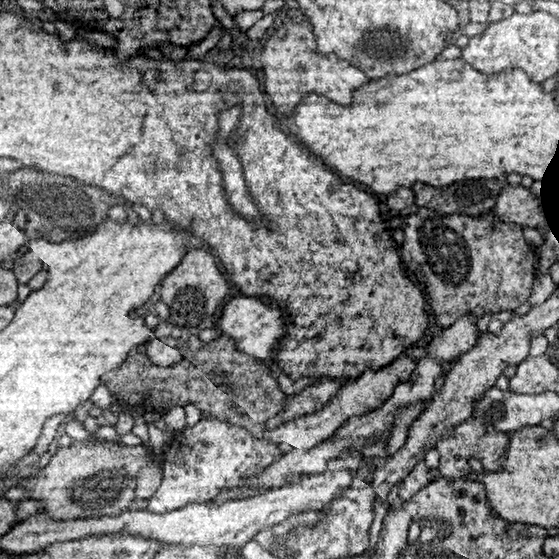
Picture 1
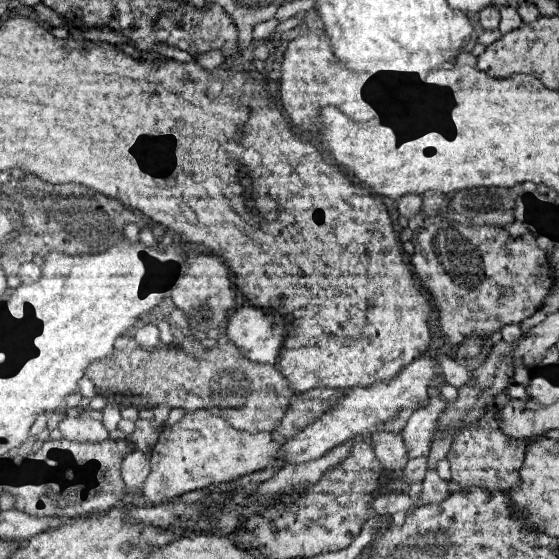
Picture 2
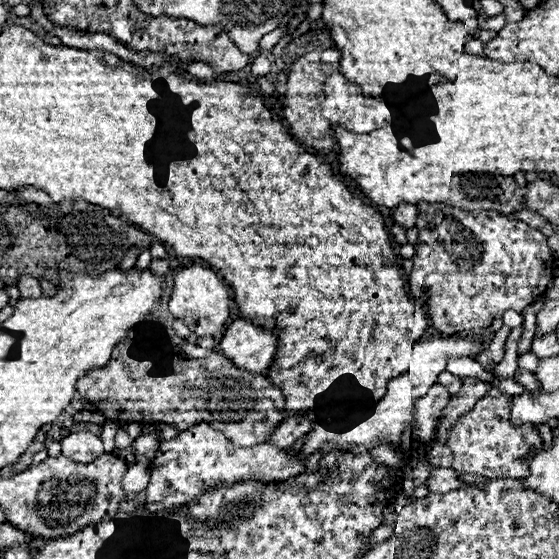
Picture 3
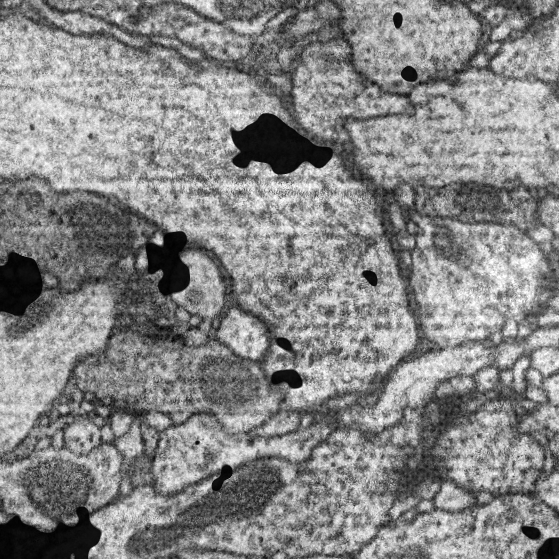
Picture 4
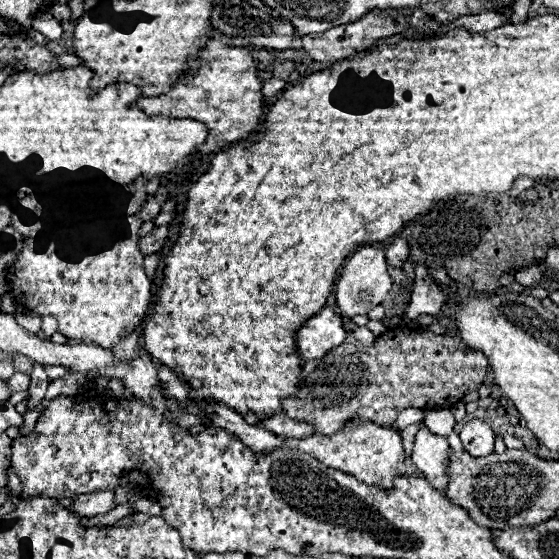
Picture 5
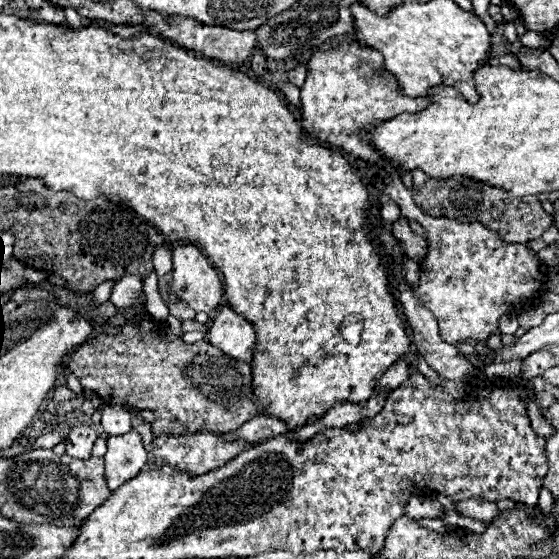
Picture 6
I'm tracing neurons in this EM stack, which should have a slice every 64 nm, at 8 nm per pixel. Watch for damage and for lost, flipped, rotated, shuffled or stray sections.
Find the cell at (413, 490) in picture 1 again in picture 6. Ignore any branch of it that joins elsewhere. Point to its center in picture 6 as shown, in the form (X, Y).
(485, 512)

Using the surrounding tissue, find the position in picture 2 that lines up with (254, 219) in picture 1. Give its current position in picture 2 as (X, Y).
(267, 227)

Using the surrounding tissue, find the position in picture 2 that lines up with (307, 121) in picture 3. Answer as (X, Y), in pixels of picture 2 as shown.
(308, 108)

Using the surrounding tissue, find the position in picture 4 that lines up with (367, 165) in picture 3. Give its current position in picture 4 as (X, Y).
(368, 152)

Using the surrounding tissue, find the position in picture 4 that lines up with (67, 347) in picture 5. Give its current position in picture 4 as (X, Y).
(491, 347)

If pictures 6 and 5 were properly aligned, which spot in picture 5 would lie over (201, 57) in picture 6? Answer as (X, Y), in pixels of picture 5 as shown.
(357, 57)

